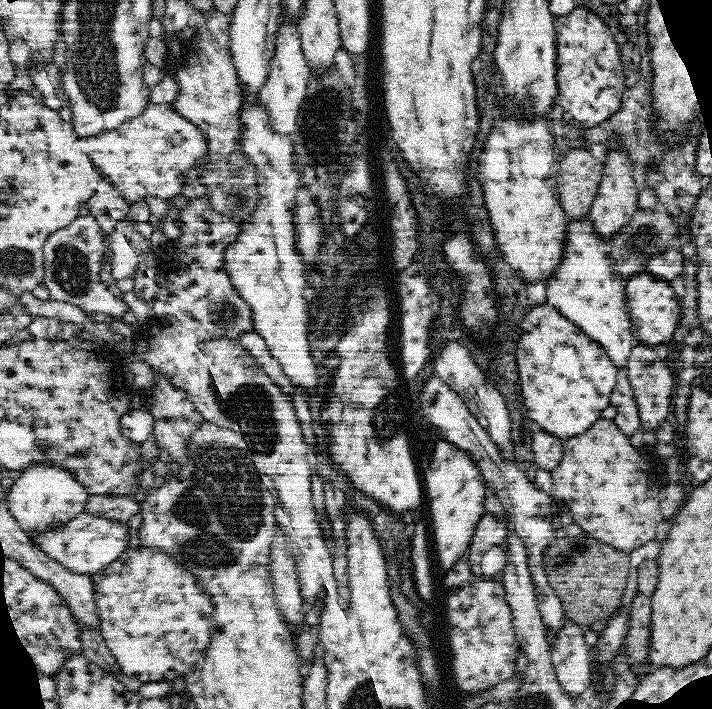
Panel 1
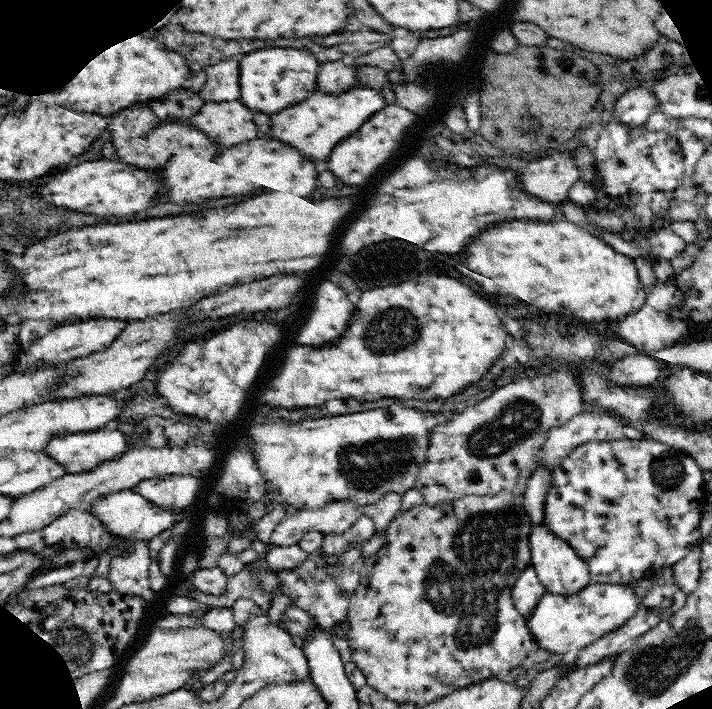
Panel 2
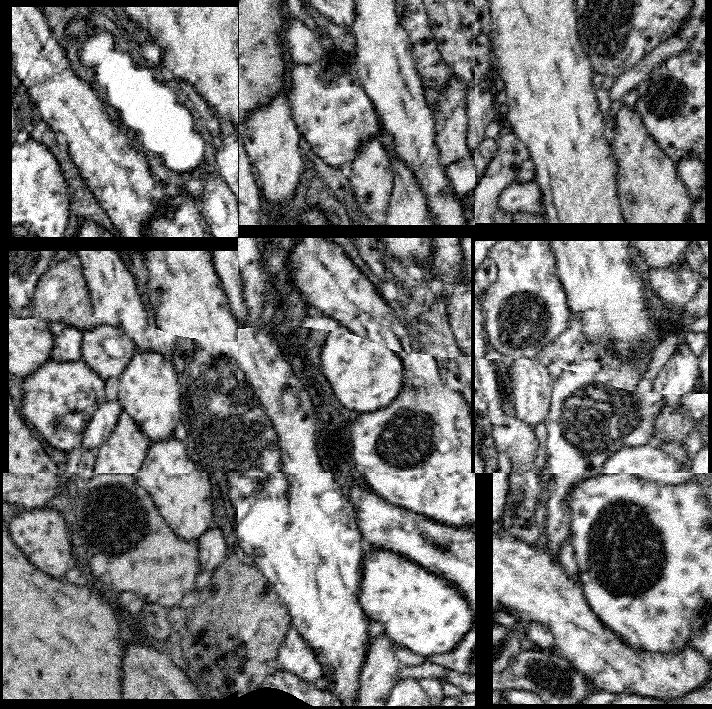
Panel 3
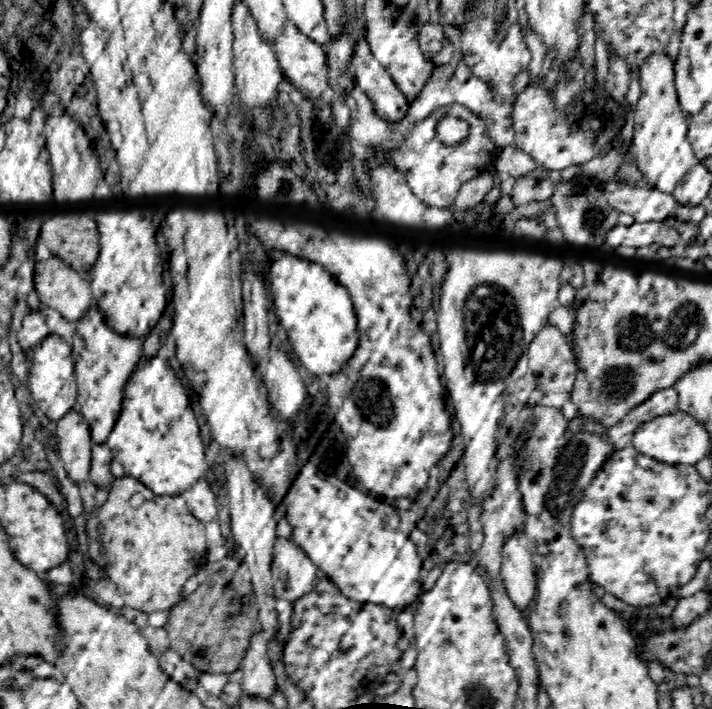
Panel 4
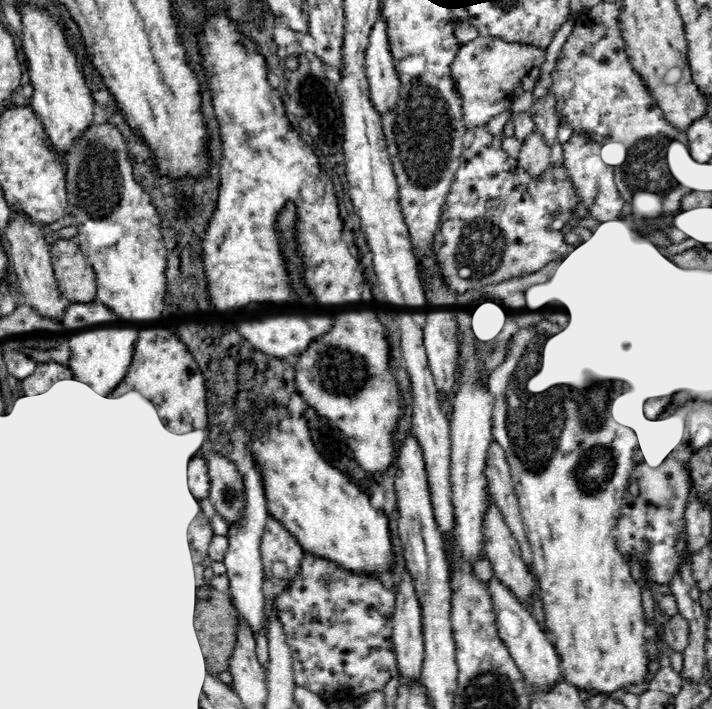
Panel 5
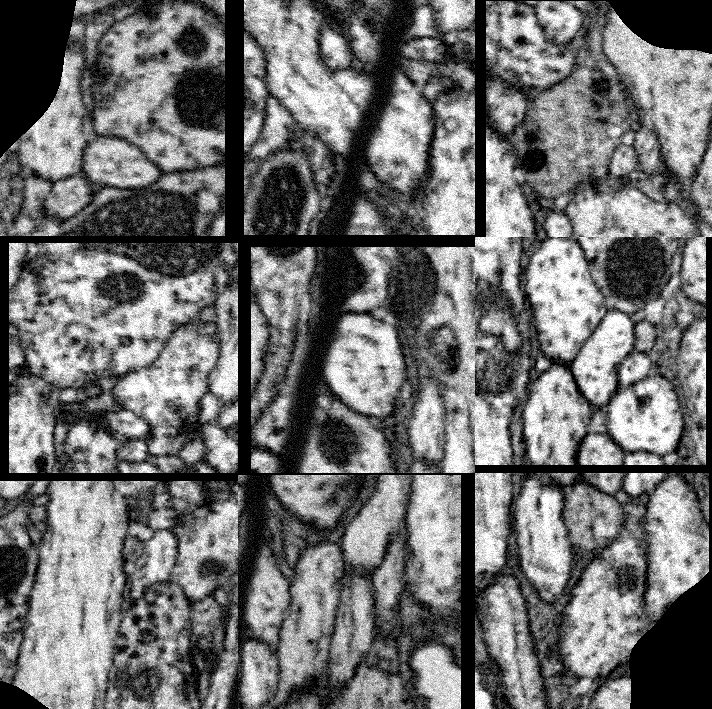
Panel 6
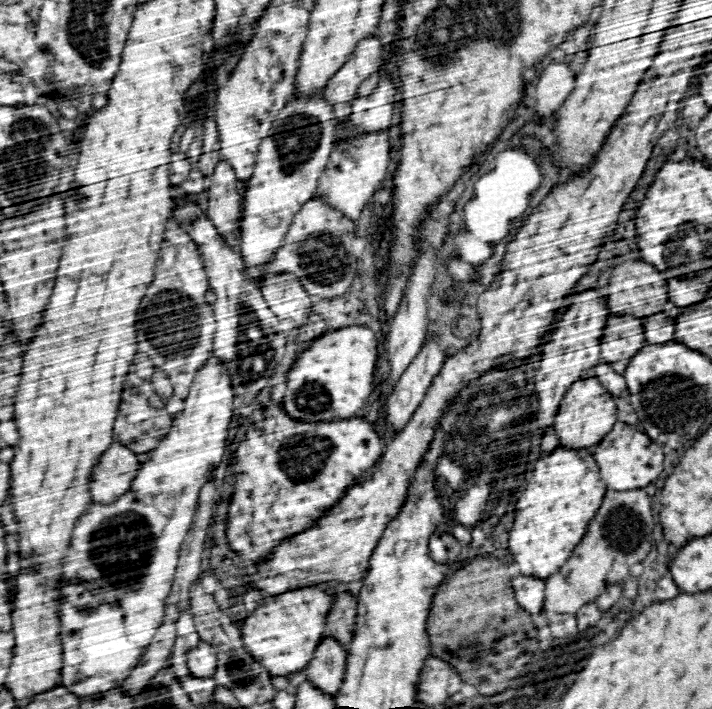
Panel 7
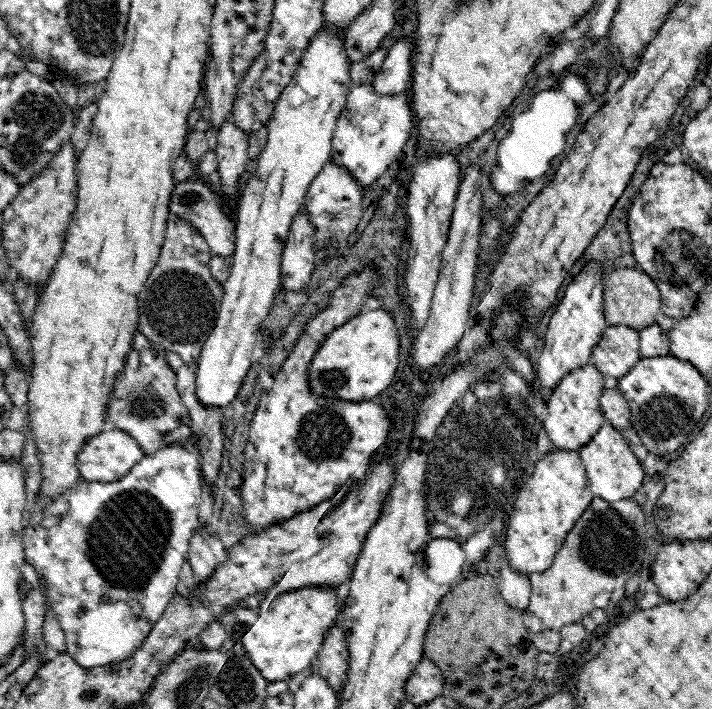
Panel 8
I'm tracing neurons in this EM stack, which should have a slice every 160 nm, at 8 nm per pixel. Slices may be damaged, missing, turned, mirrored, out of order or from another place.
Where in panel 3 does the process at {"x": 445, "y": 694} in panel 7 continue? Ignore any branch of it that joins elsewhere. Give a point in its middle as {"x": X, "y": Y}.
{"x": 296, "y": 657}

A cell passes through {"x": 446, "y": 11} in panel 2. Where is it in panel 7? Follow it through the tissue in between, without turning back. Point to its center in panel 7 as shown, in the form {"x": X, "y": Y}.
{"x": 702, "y": 562}

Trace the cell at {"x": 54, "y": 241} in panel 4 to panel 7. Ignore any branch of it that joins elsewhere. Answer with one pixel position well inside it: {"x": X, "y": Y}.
{"x": 634, "y": 288}

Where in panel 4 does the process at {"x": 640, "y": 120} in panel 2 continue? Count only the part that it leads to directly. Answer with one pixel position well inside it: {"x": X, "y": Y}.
{"x": 259, "y": 681}

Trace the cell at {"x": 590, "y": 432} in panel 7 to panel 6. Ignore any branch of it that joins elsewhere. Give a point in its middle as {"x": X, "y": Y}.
{"x": 556, "y": 416}

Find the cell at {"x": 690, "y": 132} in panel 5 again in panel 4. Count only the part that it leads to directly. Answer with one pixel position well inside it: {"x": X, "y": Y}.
{"x": 698, "y": 184}

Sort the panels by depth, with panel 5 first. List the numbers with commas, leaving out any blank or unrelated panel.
5, 1, 4, 2, 6, 3, 8, 7

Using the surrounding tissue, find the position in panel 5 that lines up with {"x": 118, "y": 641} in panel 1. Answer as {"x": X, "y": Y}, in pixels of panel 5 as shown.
{"x": 689, "y": 538}

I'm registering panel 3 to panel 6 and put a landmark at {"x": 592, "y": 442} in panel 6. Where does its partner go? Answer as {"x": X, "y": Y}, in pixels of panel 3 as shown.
{"x": 109, "y": 361}

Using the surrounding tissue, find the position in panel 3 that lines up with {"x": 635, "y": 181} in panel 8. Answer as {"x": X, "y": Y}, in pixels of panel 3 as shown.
{"x": 64, "y": 173}

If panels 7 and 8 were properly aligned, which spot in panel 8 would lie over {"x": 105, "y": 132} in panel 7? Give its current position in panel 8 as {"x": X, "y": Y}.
{"x": 114, "y": 119}

